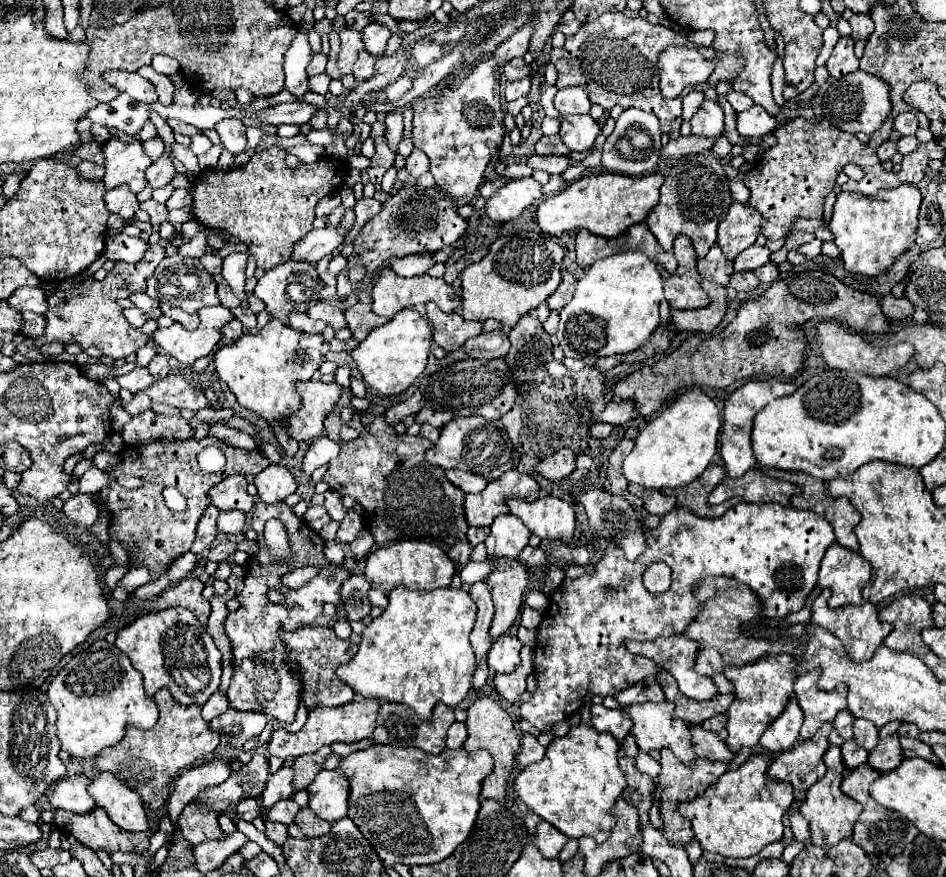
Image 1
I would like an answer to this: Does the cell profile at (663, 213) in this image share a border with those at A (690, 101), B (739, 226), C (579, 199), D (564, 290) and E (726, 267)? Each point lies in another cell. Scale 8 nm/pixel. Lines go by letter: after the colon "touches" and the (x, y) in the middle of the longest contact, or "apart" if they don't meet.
A: apart
B: touches (721, 221)
C: touches (658, 200)
D: apart
E: touches (707, 251)

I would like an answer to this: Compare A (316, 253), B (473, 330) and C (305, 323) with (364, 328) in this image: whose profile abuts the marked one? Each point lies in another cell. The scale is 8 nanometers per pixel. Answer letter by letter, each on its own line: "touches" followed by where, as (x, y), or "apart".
A: apart
B: apart
C: apart

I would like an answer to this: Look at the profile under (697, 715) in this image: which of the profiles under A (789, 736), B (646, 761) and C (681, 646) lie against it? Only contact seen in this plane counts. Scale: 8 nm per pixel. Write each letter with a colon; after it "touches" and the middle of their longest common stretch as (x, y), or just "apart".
A: apart
B: apart
C: touches (699, 700)

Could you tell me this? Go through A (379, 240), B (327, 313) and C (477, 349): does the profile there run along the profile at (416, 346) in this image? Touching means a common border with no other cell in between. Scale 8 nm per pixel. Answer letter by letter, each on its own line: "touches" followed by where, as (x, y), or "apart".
A: apart
B: apart
C: apart

